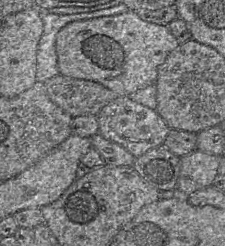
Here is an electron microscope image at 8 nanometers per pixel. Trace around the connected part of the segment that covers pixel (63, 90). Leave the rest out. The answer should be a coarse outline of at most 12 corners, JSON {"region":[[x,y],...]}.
{"region":[[60,74],[49,98],[73,118],[97,116],[119,96],[100,83]]}

